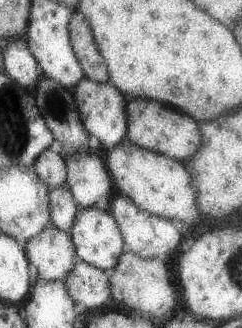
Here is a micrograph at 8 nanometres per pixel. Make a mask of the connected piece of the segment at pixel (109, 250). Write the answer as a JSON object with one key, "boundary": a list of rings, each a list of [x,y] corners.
{"boundary":[[[77,205],[77,218],[68,233],[80,260],[109,273],[125,251],[118,224],[106,207]]]}

